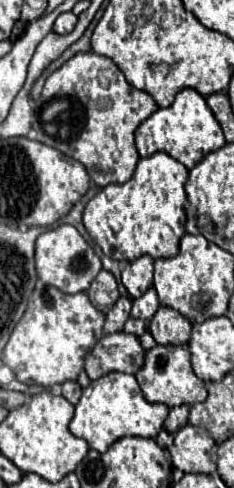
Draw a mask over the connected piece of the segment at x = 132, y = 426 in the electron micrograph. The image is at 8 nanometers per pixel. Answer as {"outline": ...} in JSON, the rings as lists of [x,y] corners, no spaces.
{"outline":[[[108,373],[92,381],[76,405],[76,413],[70,421],[70,431],[84,439],[92,449],[104,453],[114,441],[126,435],[138,437],[156,437],[166,421],[168,407],[162,403],[148,403],[142,395],[142,389],[136,383],[134,375],[126,373]]]}

